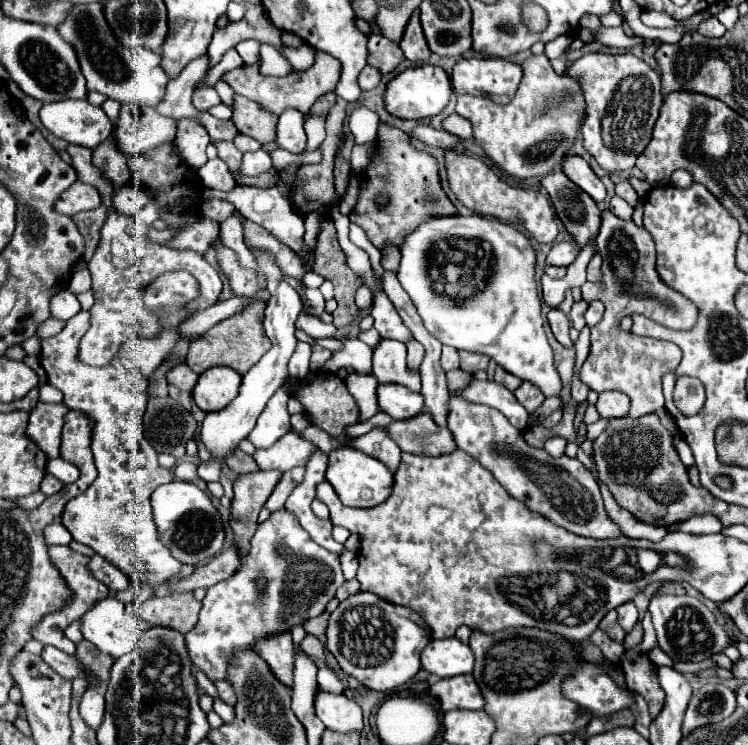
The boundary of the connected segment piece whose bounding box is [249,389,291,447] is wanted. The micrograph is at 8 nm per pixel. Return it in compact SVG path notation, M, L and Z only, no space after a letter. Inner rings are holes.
M282 389L277 392L269 399L269 403L257 419L255 429L249 435L249 441L255 447L271 447L279 437L291 431L289 413L287 413L289 395L282 395ZM277 392L278 399L276 399Z

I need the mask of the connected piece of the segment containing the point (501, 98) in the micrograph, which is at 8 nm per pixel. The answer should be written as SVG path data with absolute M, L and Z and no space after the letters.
M459 59L451 81L457 95L487 95L505 105L515 95L521 75L521 67L507 59Z

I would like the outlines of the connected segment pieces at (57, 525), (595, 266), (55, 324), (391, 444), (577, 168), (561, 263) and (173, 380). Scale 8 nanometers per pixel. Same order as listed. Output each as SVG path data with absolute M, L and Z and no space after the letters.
M53 521L45 527L45 541L49 545L69 545L71 533L61 521Z
M595 255L589 261L589 267L587 267L587 281L595 283L595 285L601 285L601 279L603 279L603 273L601 273L601 257Z
M49 317L49 319L37 329L37 337L47 339L47 337L51 337L51 335L57 335L63 327L65 327L65 321L55 319L55 317Z
M383 427L373 429L371 433L353 439L353 441L349 443L349 447L359 449L359 451L371 455L371 457L377 457L383 465L387 465L387 469L389 469L391 473L395 473L397 467L399 467L401 449L397 447L397 443L389 437L389 433L387 433Z
M567 153L561 161L563 173L575 183L579 185L585 193L589 193L597 203L605 199L605 185L601 183L601 179L593 173L593 169L589 167L589 163L575 153Z
M571 241L571 243L559 243L559 245L553 245L549 255L547 255L547 263L549 265L555 265L555 267L567 267L575 261L577 257L577 245Z
M177 365L175 369L171 369L171 373L167 373L167 381L171 383L171 385L175 385L177 389L181 389L181 391L191 391L193 387L195 387L195 383L197 383L197 373L193 373L187 365Z

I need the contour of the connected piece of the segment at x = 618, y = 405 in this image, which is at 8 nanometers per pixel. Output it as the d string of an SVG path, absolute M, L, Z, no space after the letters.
M605 391L599 393L599 399L595 403L597 411L601 413L601 417L605 419L613 419L613 417L625 417L629 413L629 397L625 397L625 393L619 391Z

